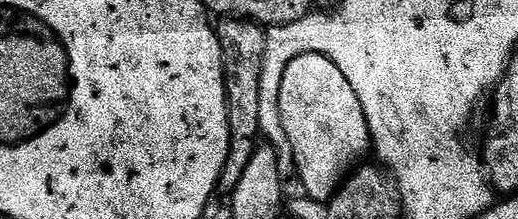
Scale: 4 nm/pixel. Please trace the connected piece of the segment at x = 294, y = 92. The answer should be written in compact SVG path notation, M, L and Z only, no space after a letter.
M319 54L296 56L280 84L278 115L284 120L284 132L294 153L298 178L306 189L305 197L312 202L329 202L372 146L360 96L356 96L352 84L332 60Z

